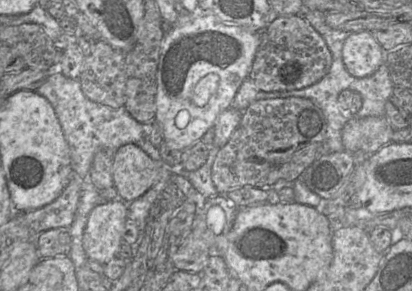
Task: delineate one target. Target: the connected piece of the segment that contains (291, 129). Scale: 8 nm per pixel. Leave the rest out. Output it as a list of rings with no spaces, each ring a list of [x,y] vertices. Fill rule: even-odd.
[[[302,97],[260,99],[251,103],[242,114],[240,124],[222,146],[213,162],[211,179],[218,194],[243,186],[273,187],[281,179],[282,167],[293,154],[309,144],[324,144],[327,122],[322,110],[310,99]]]

